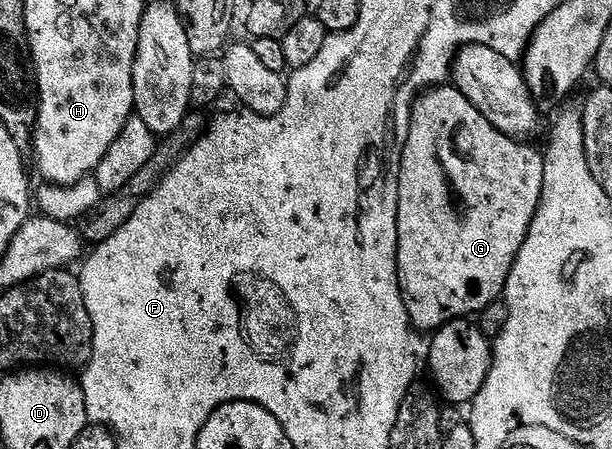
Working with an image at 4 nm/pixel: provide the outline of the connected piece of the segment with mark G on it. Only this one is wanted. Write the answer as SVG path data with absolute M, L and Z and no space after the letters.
M436 86L427 89L416 99L411 107L411 125L407 141L399 156L399 217L397 218L397 230L399 231L399 249L397 250L397 262L399 263L399 289L403 295L405 310L411 319L412 329L419 328L426 334L434 333L442 324L448 324L456 318L471 318L485 310L485 306L496 303L504 295L507 287L507 279L513 270L513 262L529 234L529 226L537 214L537 206L541 198L541 190L545 182L545 166L543 165L544 153L534 148L534 143L514 140L501 130L497 130L453 86Z

